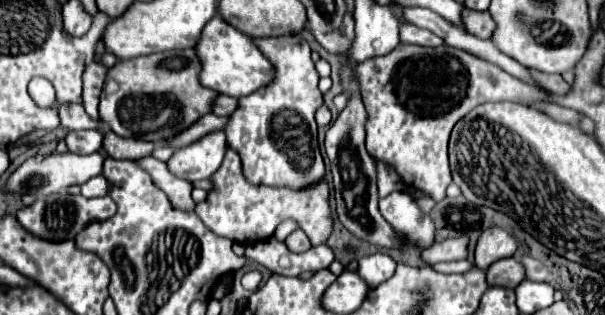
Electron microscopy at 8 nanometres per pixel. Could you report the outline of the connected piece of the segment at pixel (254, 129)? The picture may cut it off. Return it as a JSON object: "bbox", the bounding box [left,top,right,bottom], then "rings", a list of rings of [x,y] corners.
{"bbox":[224,35,324,189],"rings":[[[300,35],[256,39],[256,47],[272,63],[274,79],[272,83],[256,89],[256,93],[250,93],[248,97],[238,99],[238,107],[230,115],[224,133],[226,133],[228,145],[234,151],[238,151],[242,159],[242,175],[248,183],[302,189],[304,185],[312,185],[324,177],[324,161],[320,157],[316,121],[314,121],[314,111],[322,105],[322,93],[318,89],[318,73],[310,59],[310,47]]]}

